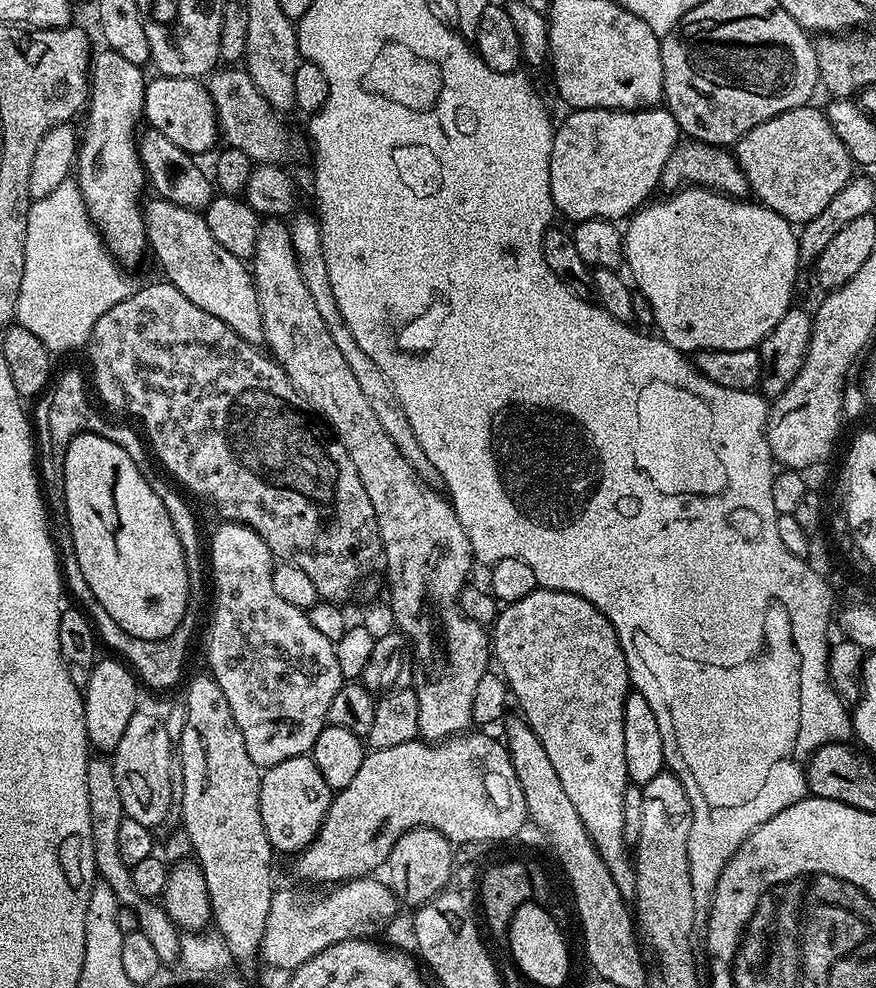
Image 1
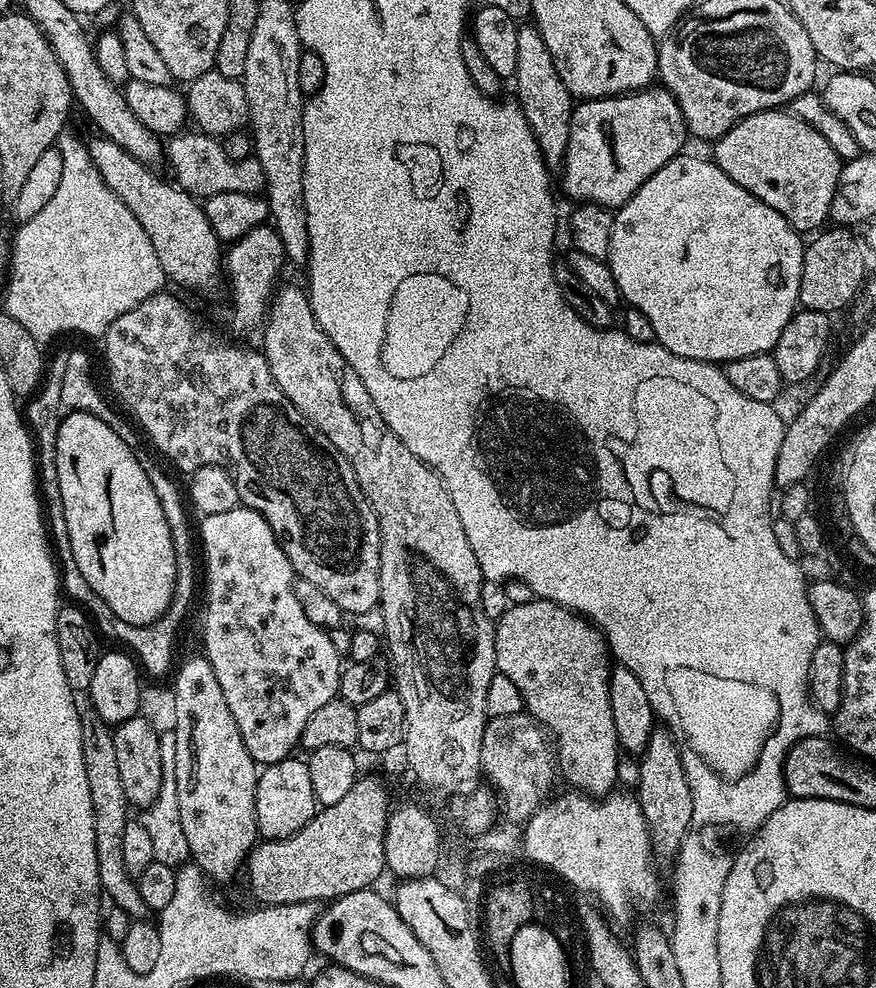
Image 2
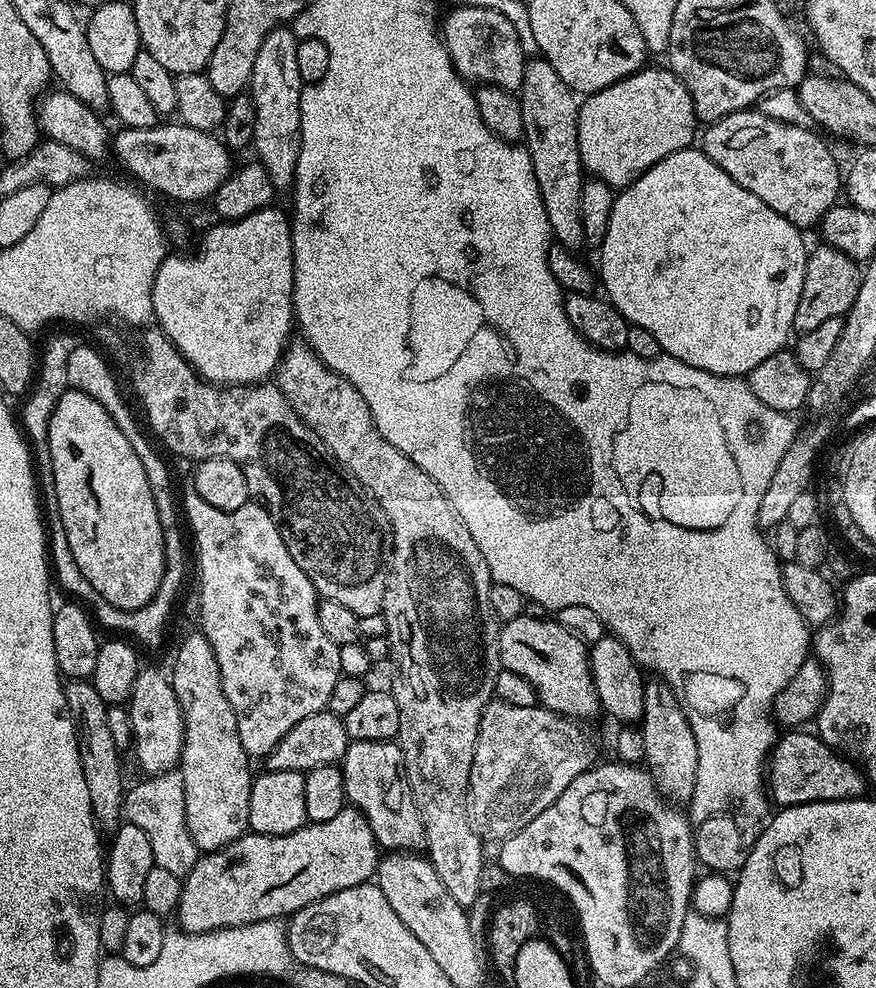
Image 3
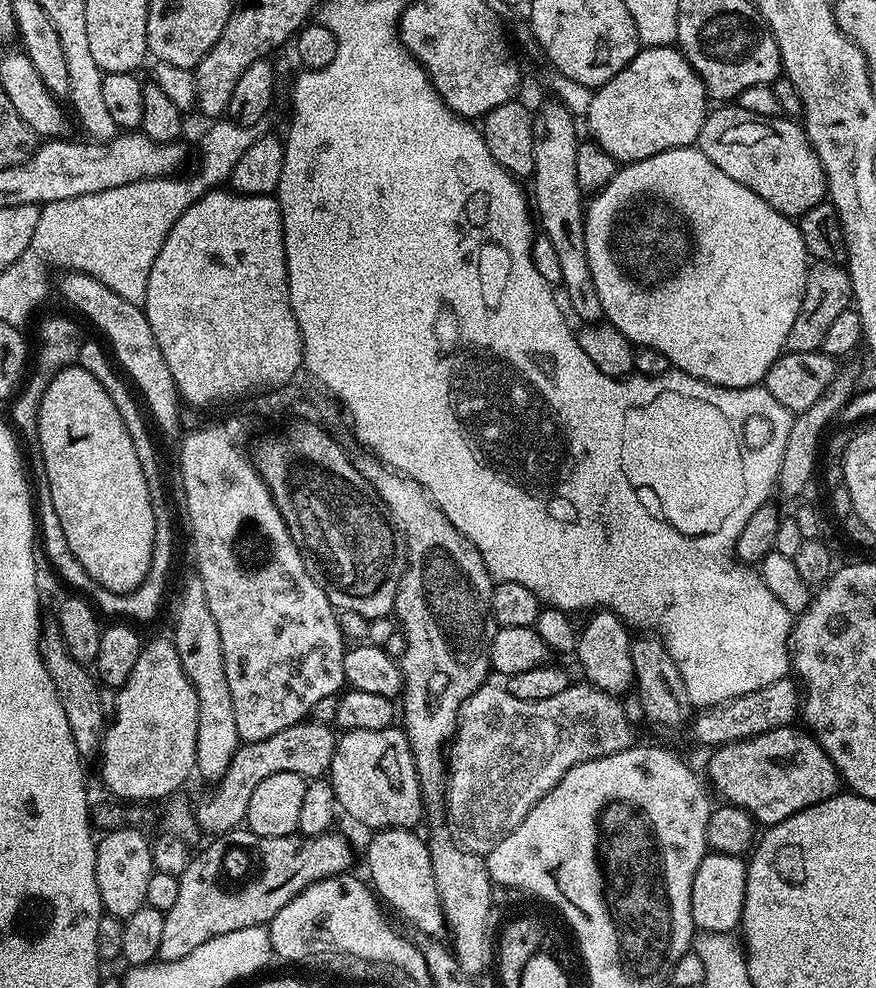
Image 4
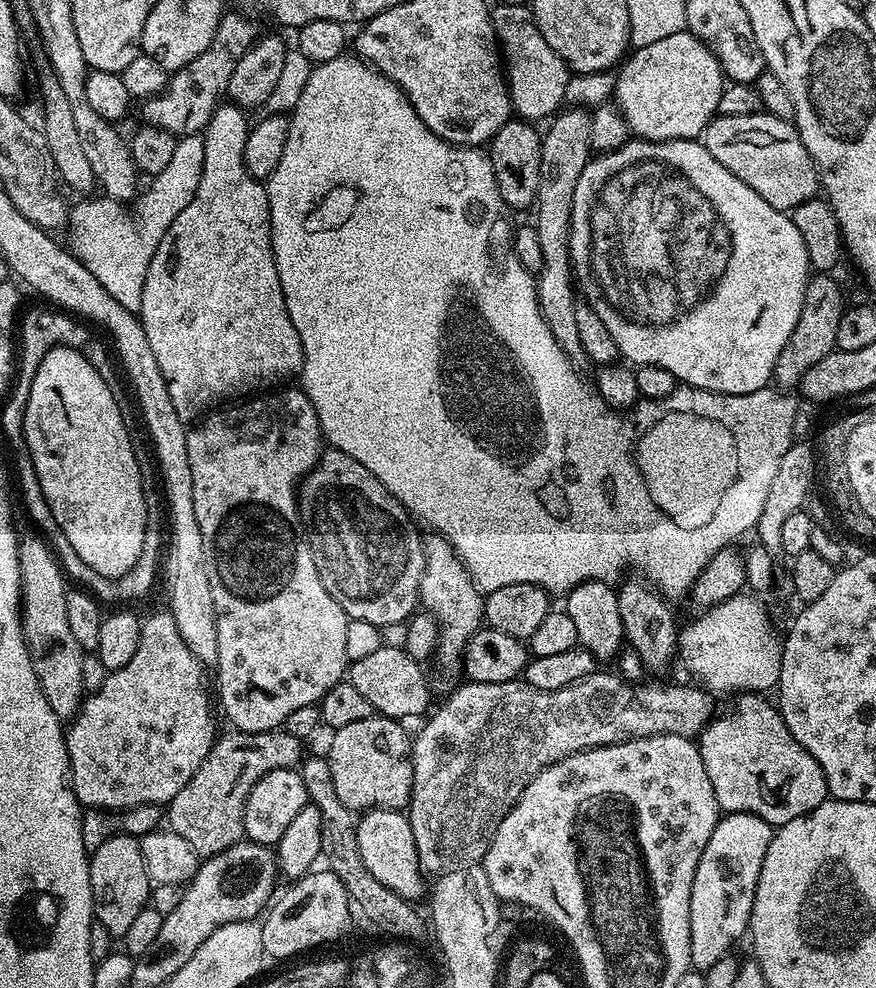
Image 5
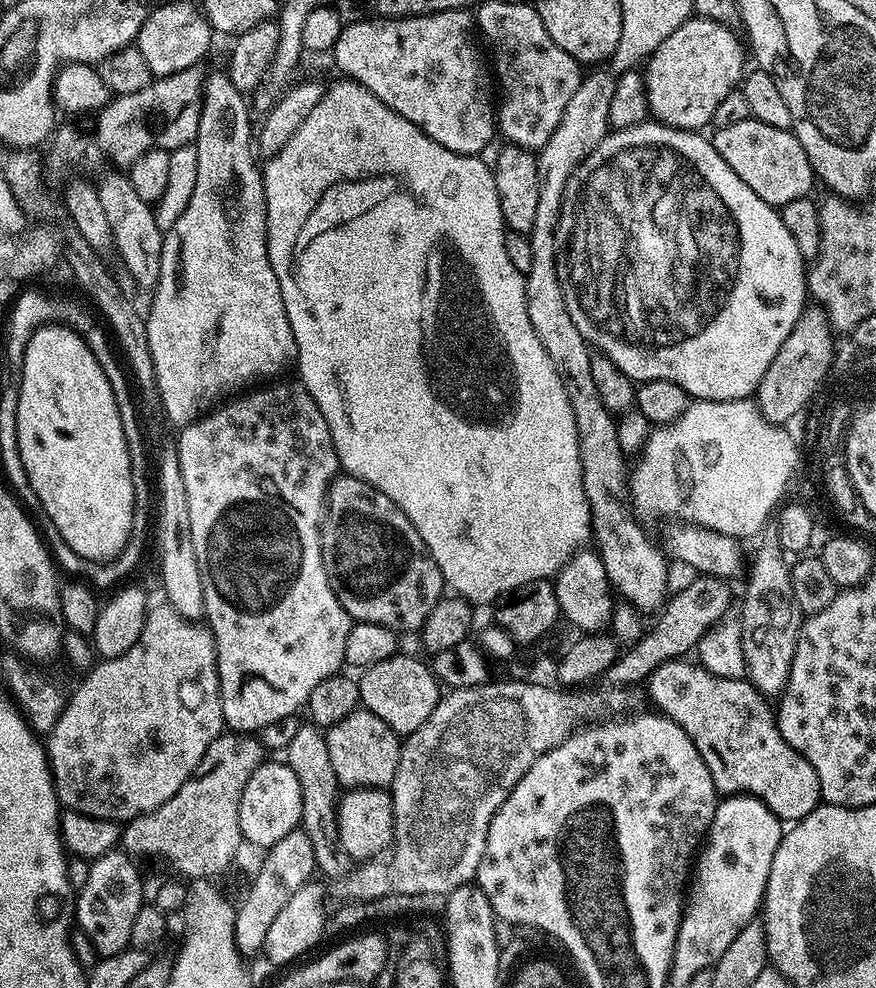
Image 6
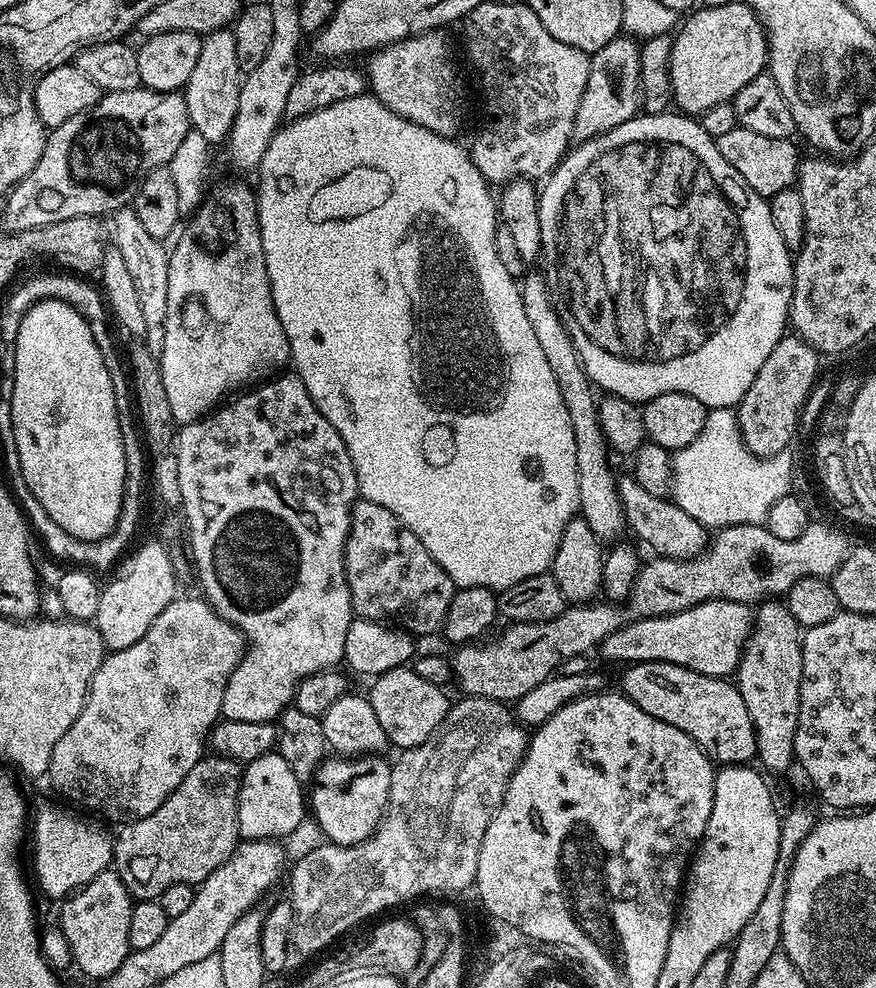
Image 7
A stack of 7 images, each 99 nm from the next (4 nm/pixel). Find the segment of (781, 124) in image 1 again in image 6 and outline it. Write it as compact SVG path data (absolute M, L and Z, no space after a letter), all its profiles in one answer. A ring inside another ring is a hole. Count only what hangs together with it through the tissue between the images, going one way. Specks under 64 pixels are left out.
M747 120L737 122L734 126L722 126L715 129L710 136L714 150L722 154L726 166L762 198L762 202L773 206L783 206L798 198L808 196L814 185L814 173L802 142L787 128L766 126L766 122Z

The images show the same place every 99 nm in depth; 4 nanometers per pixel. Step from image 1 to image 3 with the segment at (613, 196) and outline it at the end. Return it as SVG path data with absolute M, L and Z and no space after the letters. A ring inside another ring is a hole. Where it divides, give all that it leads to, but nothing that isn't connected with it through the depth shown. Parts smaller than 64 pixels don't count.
M645 66L634 74L630 74L618 82L614 82L609 88L603 88L602 90L583 97L582 103L580 104L580 113L578 114L578 150L580 151L580 161L584 164L585 173L587 173L589 177L606 182L614 190L626 188L629 184L634 183L650 166L662 162L662 158L666 158L675 152L681 152L682 149L689 147L689 145L695 141L692 140L695 136L697 139L698 128L696 132L696 127L698 127L698 121L696 111L694 110L694 102L690 98L690 90L686 90L686 86L682 86L682 82L673 74L671 68L667 66L661 66L661 68Z

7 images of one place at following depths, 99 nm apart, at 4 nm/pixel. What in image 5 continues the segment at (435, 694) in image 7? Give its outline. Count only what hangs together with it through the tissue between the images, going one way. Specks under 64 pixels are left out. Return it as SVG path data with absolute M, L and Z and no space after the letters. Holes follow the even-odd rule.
M382 646L374 650L374 654L366 654L366 658L351 661L346 679L366 697L366 702L370 702L373 713L404 722L407 716L423 717L429 711L428 680L420 668L423 668L421 661L415 660L403 648Z

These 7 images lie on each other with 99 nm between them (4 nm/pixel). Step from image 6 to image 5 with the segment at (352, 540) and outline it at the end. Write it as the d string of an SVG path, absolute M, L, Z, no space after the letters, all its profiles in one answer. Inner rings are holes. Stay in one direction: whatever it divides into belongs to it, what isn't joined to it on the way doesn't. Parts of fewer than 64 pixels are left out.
M333 447L321 455L299 485L298 503L318 578L322 578L322 586L326 586L330 598L342 606L349 618L370 622L378 629L405 623L420 604L420 579L424 573L422 532L408 509L395 500L362 462Z

